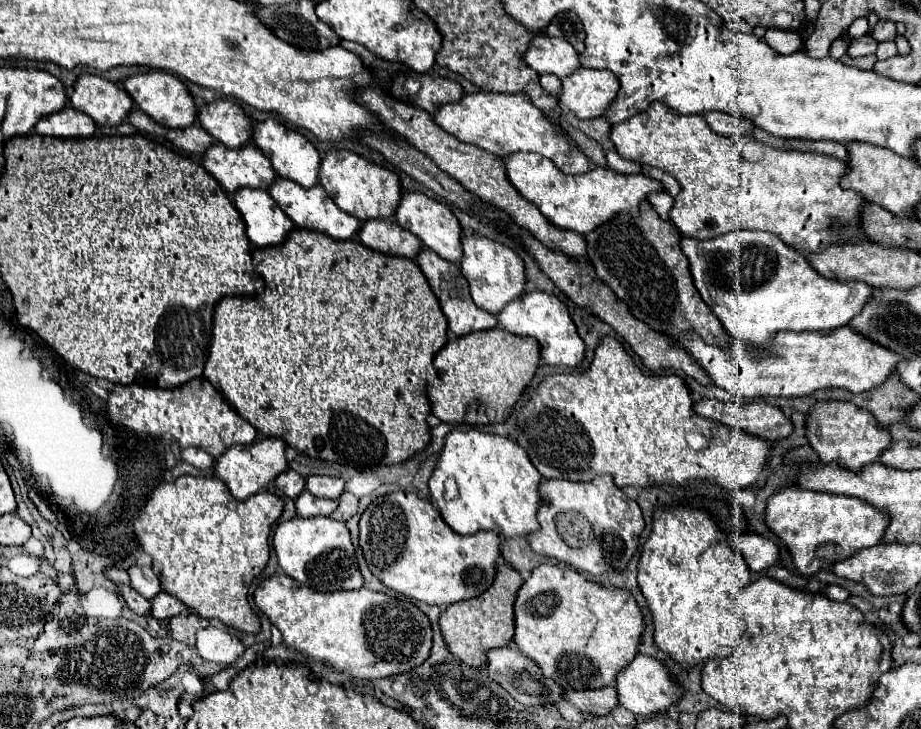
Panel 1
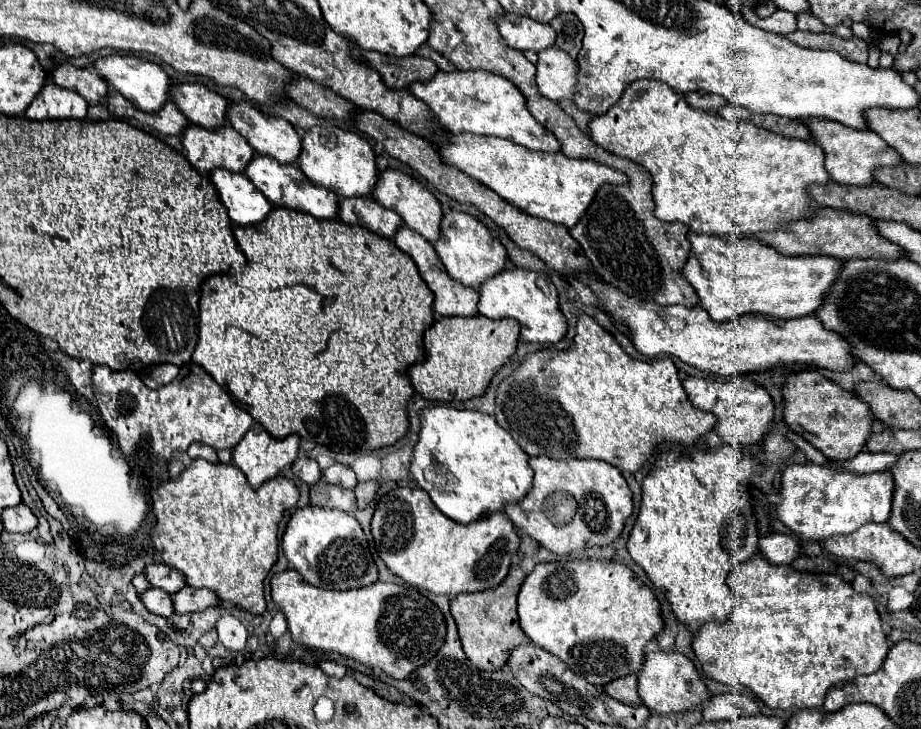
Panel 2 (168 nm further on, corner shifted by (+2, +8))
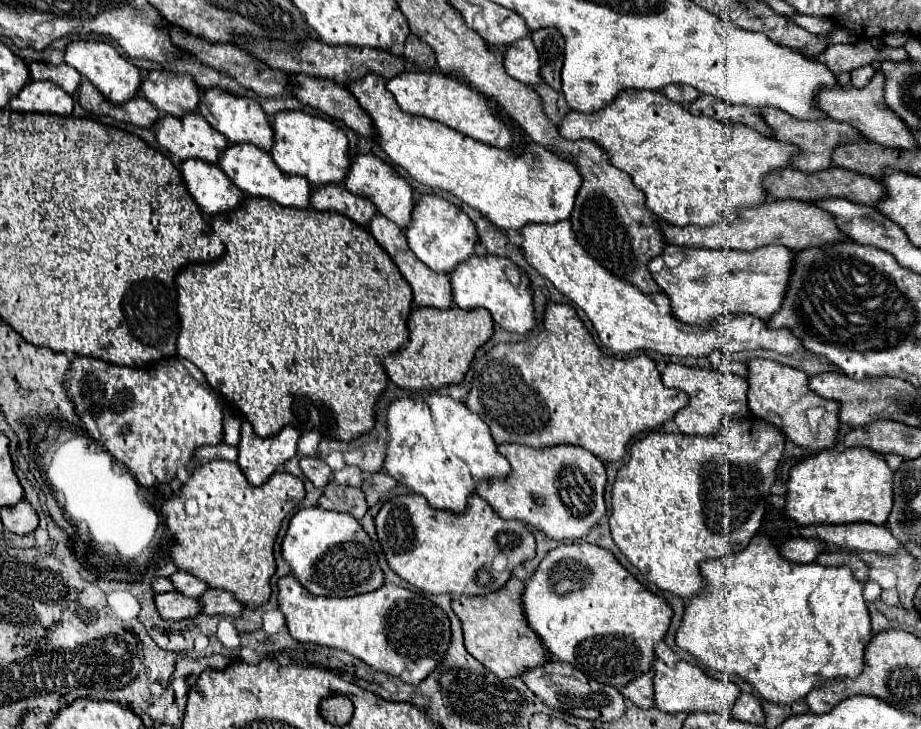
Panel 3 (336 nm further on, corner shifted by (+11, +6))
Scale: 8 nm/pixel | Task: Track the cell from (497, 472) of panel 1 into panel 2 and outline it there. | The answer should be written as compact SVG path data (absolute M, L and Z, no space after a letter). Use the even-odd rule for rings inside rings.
M437 405L437 407L425 407L419 413L419 421L421 421L421 431L419 431L419 441L413 447L413 459L411 459L409 471L411 471L413 479L419 483L419 487L423 487L431 495L435 507L449 519L453 519L457 523L471 523L471 521L483 517L485 513L501 511L505 503L517 503L531 489L533 471L527 465L529 455L523 453L521 447L517 447L511 433L505 431L503 427L499 427L491 415L485 415L479 411L469 411L469 409ZM431 463L435 463L439 469L435 481L429 481L425 477L425 469L431 467ZM449 475L453 475L457 479L457 485L453 491L443 493L441 489L445 487Z

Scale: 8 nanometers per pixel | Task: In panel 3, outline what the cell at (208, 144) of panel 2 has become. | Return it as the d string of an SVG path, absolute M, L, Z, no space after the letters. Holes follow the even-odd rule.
M190 113L182 119L164 115L154 125L154 133L158 143L180 161L200 159L216 165L230 145L230 141L212 129L198 113Z

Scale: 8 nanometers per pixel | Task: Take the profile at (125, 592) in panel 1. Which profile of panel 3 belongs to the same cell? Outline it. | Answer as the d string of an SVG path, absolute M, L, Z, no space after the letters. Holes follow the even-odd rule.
M158 593L154 595L156 609L162 619L186 619L200 613L200 603L190 597L182 597L180 593Z

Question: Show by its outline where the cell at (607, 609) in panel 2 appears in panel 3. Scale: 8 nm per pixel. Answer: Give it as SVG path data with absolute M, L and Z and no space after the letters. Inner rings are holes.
M590 543L552 549L526 581L522 609L550 659L566 661L590 679L612 687L622 687L650 671L654 645L664 639L672 617L664 597L640 585L610 551Z

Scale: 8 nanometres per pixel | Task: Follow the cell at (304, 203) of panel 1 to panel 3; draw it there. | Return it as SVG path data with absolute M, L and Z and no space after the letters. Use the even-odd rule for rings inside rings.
M230 145L222 155L224 157L218 161L218 167L222 167L222 171L234 181L238 189L242 189L244 195L264 197L284 207L296 207L296 209L310 207L310 195L312 195L310 183L304 177L290 177L288 173L282 173L278 165L274 165L274 159L270 157L270 153L254 145Z

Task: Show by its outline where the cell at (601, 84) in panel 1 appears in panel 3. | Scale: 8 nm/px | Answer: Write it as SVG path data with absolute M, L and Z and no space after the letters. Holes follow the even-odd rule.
M530 37L516 41L514 45L508 45L508 51L504 55L504 65L514 79L526 85L534 87L544 83L540 75L540 55Z

